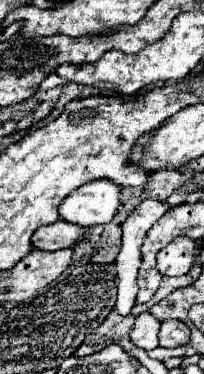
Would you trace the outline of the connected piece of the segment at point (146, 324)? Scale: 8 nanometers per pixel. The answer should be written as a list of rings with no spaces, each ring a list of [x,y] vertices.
[[[141,313],[137,319],[135,319],[135,325],[131,329],[131,341],[135,347],[141,347],[145,351],[149,349],[155,349],[159,343],[157,343],[157,333],[159,333],[159,321],[149,313]]]

